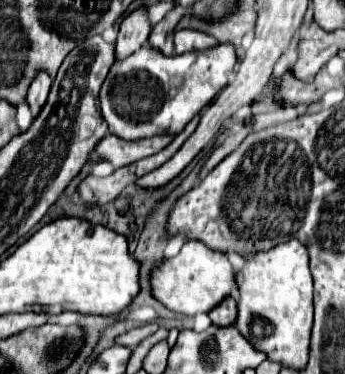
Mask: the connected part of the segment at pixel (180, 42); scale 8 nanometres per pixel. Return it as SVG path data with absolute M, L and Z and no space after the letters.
M180 29L174 33L174 51L178 55L186 53L186 51L202 51L208 47L214 47L218 41L214 41L214 37L210 37L208 33L196 31L196 29Z

